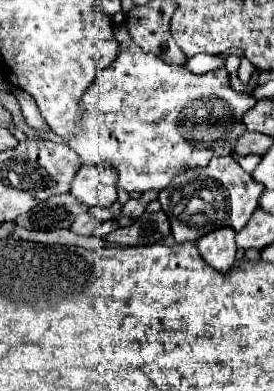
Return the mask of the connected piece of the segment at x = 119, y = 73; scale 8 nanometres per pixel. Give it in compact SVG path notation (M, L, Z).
M133 42L121 44L117 58L99 70L93 86L89 86L81 96L79 128L65 140L69 148L79 154L81 166L95 166L99 162L111 164L119 176L117 188L127 192L145 192L151 188L163 190L183 170L207 166L207 162L215 156L229 156L239 134L245 132L241 118L255 106L257 100L247 92L233 92L227 76L229 72L225 68L207 74L193 74L143 52L143 48Z

